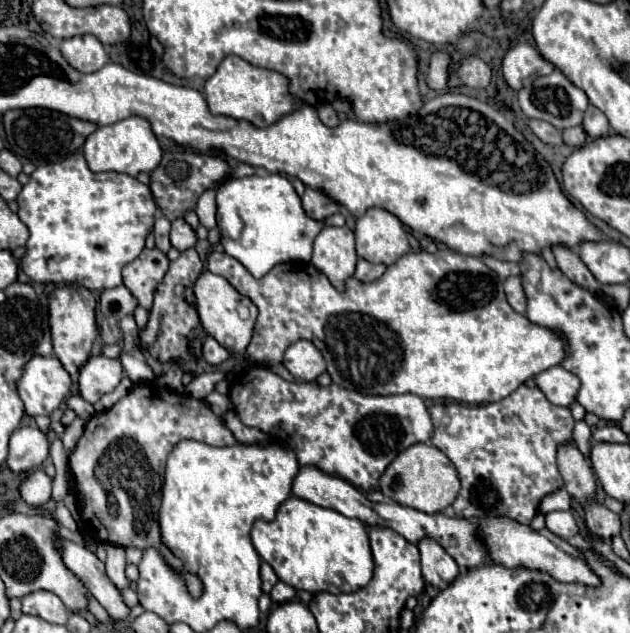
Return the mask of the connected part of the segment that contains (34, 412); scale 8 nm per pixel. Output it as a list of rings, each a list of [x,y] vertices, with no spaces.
[[[33,357],[17,383],[19,397],[31,417],[51,415],[71,393],[71,377],[57,357]]]

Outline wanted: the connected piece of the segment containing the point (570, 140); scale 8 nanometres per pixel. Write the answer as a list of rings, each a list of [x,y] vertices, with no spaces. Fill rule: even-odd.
[[[581,127],[563,129],[561,135],[563,135],[563,141],[565,141],[567,145],[571,145],[571,147],[579,147],[579,145],[583,145],[585,139],[587,139],[587,135],[585,135],[585,131],[583,131]]]

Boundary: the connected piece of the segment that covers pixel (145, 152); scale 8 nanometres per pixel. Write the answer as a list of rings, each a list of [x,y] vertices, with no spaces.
[[[131,115],[113,125],[99,127],[95,133],[87,137],[83,145],[83,153],[91,171],[117,171],[133,177],[139,175],[141,171],[153,171],[161,161],[161,145],[155,133],[151,131],[147,119],[139,115]]]

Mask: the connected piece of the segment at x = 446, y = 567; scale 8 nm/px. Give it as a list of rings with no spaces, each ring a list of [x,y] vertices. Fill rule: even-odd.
[[[423,537],[417,547],[421,551],[423,579],[435,589],[447,587],[459,575],[455,559],[433,537]]]

